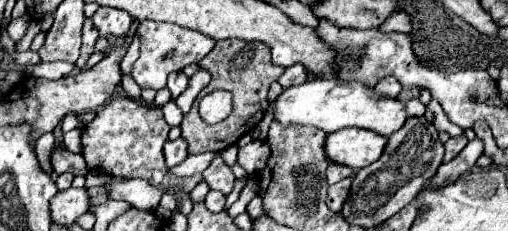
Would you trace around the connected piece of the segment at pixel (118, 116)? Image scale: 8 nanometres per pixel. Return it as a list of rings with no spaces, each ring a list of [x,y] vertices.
[[[113,96],[103,108],[97,110],[97,116],[93,122],[89,122],[83,132],[81,132],[81,142],[83,142],[83,158],[87,160],[87,166],[93,172],[99,174],[111,174],[117,178],[143,178],[151,186],[161,186],[165,178],[171,178],[169,168],[165,166],[163,160],[163,144],[169,134],[169,124],[163,118],[163,112],[155,102],[143,102],[135,100],[129,96]]]

